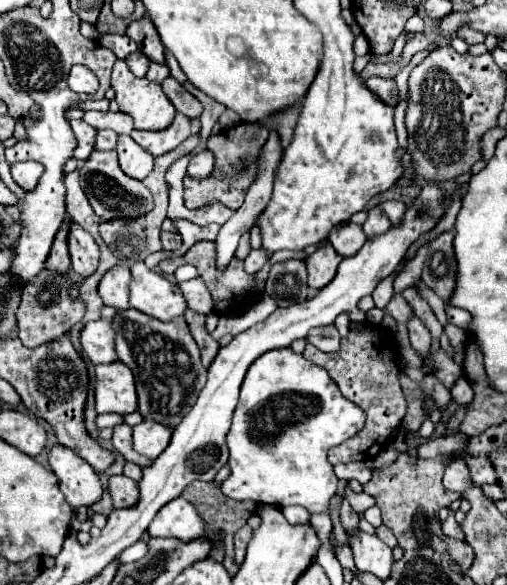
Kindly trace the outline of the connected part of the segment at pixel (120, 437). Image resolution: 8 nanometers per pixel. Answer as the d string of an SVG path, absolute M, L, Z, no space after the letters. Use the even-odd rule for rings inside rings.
M128 424L116 426L116 428L114 428L112 444L114 444L114 448L116 448L120 454L124 454L124 458L126 458L128 462L138 464L140 468L146 468L146 466L152 464L150 458L138 454L138 452L134 450L134 446L132 446L132 426L128 426Z

